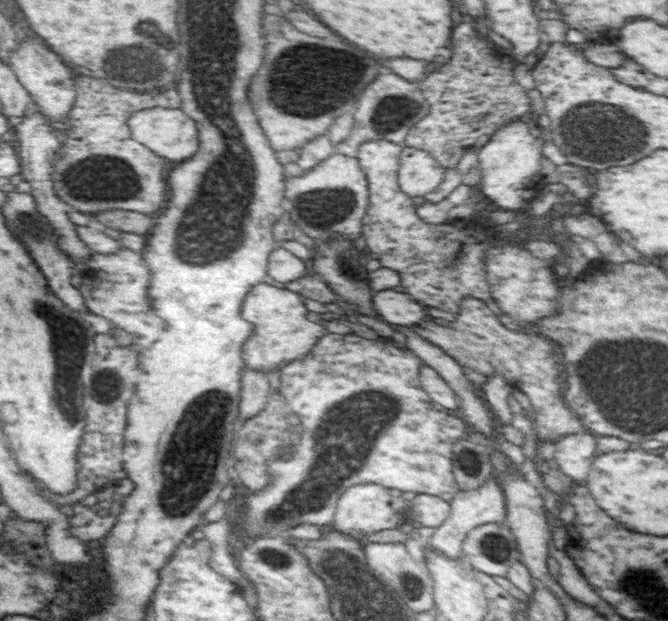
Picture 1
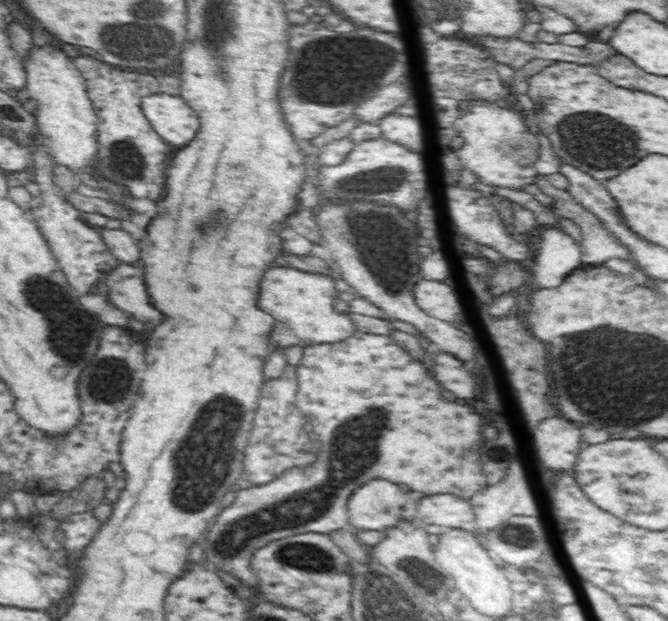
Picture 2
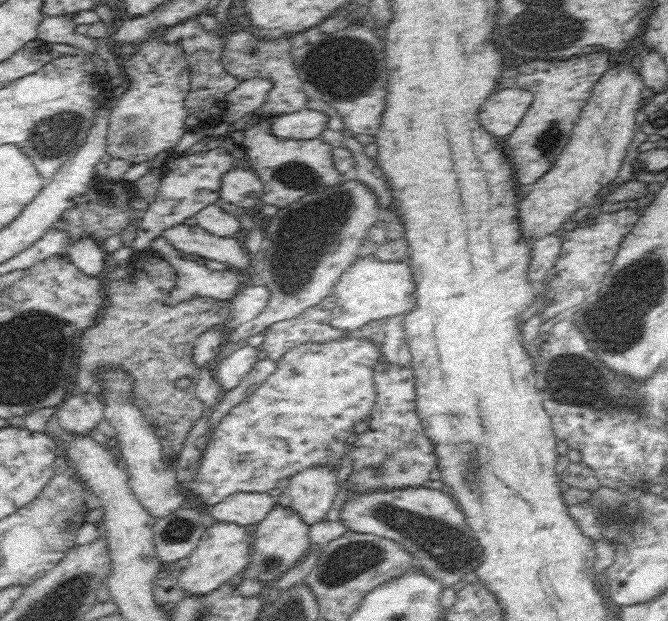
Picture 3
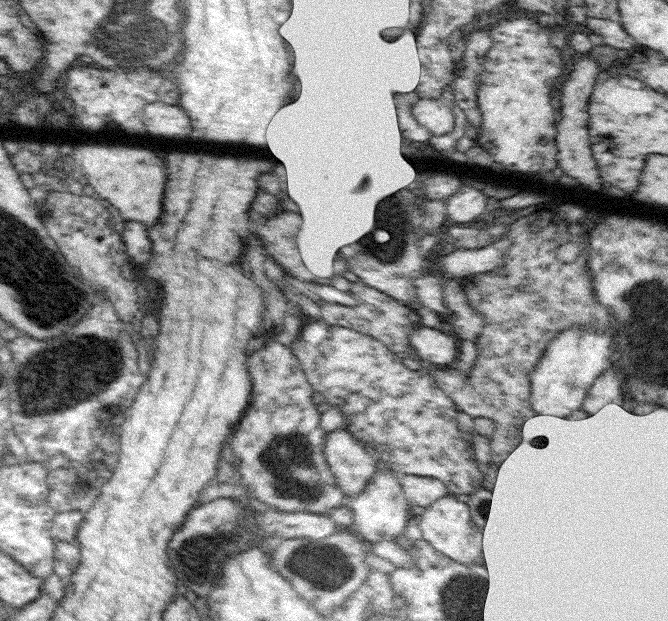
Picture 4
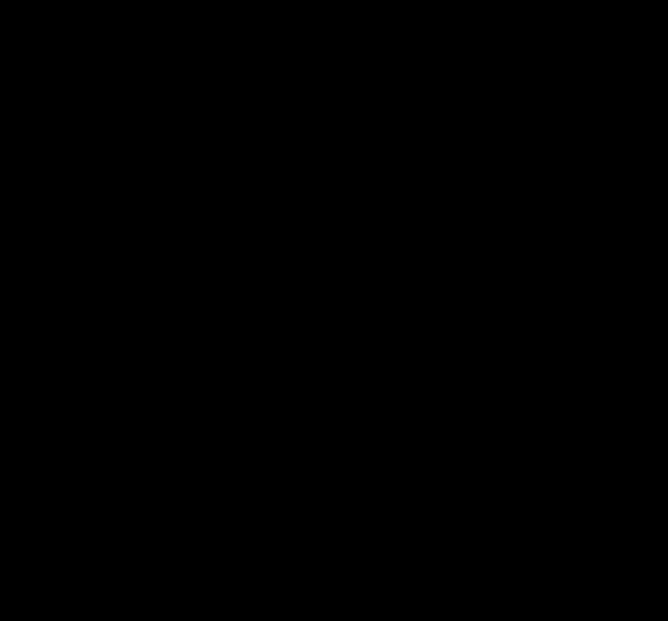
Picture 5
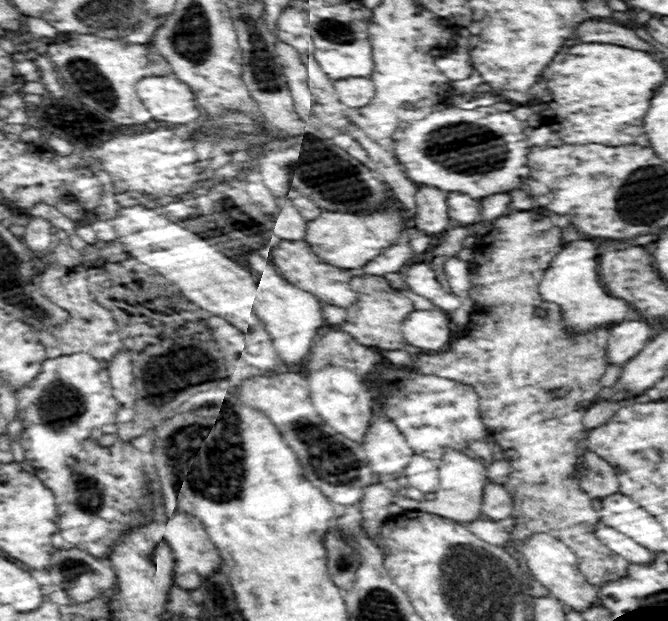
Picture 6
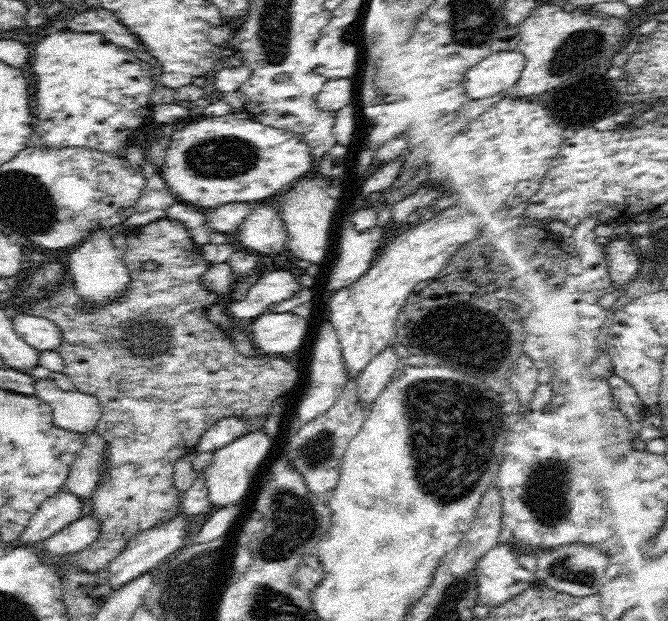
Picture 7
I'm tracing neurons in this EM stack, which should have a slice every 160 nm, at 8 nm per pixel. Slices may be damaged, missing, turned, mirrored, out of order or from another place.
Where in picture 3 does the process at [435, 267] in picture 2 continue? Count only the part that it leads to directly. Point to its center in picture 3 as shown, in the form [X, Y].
[194, 241]

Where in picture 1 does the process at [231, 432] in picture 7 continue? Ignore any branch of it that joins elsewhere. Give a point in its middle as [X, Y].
[366, 417]

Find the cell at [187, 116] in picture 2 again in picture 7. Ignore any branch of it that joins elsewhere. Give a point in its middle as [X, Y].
[495, 72]

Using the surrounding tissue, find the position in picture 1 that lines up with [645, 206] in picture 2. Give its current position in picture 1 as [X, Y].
[650, 193]

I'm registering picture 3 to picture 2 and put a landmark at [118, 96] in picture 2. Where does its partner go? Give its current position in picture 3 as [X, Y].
[559, 99]

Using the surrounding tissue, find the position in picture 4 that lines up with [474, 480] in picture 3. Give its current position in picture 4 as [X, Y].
[191, 478]

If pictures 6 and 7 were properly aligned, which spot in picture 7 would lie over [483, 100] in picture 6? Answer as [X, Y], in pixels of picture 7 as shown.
[208, 110]

